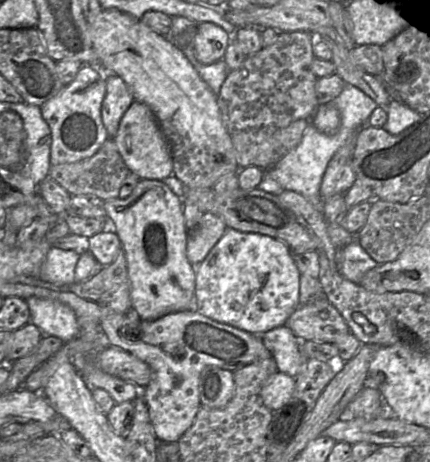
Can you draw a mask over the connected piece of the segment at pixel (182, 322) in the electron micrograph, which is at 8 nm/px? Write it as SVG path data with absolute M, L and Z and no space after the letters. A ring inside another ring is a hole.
M133 308L126 313L113 314L101 322L102 330L110 346L121 348L147 363L152 370L149 384L143 387L150 420L159 442L178 442L193 425L201 408L200 377L207 366L216 366L235 372L236 370L272 357L261 334L253 334L229 324L213 320L195 310L171 313L154 321L142 320Z

